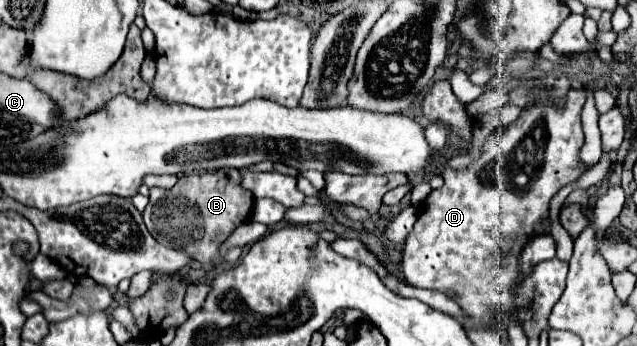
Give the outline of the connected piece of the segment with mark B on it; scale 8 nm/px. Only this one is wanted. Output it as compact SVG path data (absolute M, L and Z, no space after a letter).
M218 169L202 175L186 175L178 179L172 189L150 189L150 203L142 217L152 237L168 247L188 247L194 251L194 259L200 263L210 263L220 243L224 243L230 233L252 217L254 195L240 187L238 169Z

